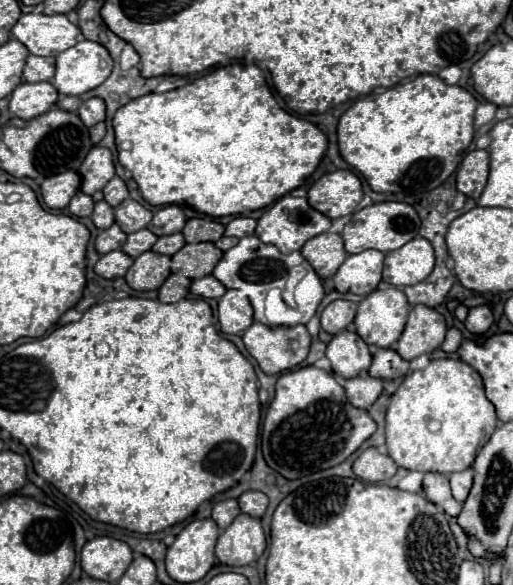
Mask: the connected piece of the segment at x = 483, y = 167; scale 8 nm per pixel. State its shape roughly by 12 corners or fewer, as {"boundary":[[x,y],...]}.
{"boundary":[[475,149],[456,172],[456,188],[479,199],[489,177],[489,153]]}

